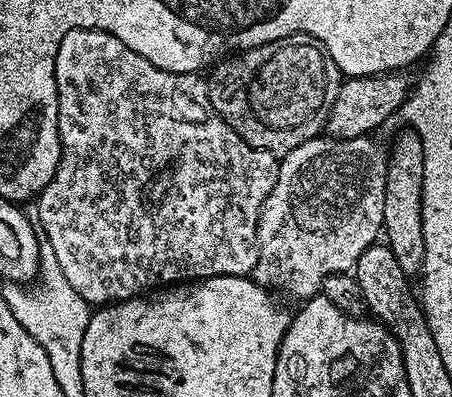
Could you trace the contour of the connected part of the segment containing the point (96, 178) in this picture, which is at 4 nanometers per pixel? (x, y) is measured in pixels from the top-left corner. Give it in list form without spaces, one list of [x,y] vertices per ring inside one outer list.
[[[76,28],[65,35],[63,42],[59,42],[59,54],[55,62],[55,82],[57,83],[57,105],[59,106],[57,125],[59,126],[59,138],[61,139],[61,157],[57,167],[57,176],[51,178],[51,182],[47,182],[45,189],[36,197],[37,216],[35,215],[35,220],[43,233],[43,240],[50,243],[52,249],[55,250],[55,255],[59,260],[59,267],[63,270],[67,282],[75,290],[75,294],[79,294],[91,306],[104,306],[118,300],[129,300],[132,296],[140,296],[148,293],[150,290],[157,290],[162,286],[172,286],[178,282],[192,282],[206,276],[249,276],[252,273],[253,268],[257,264],[257,223],[261,217],[261,208],[265,204],[267,194],[271,194],[271,190],[275,186],[279,160],[272,152],[252,148],[246,140],[239,138],[239,134],[235,134],[235,130],[231,130],[231,126],[227,126],[227,122],[223,122],[223,118],[217,113],[215,106],[211,106],[208,83],[198,73],[168,72],[151,62],[147,62],[147,58],[135,54],[135,50],[128,48],[119,38],[112,36],[108,30]]]

